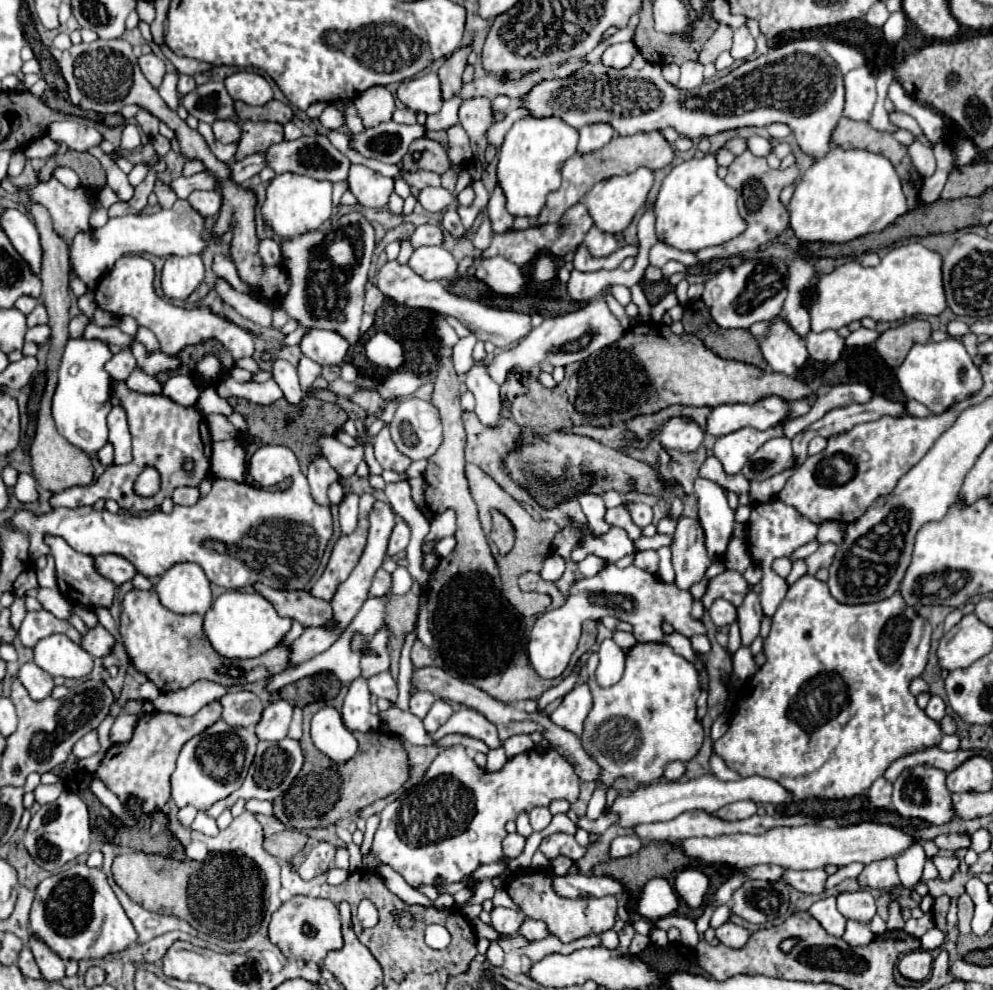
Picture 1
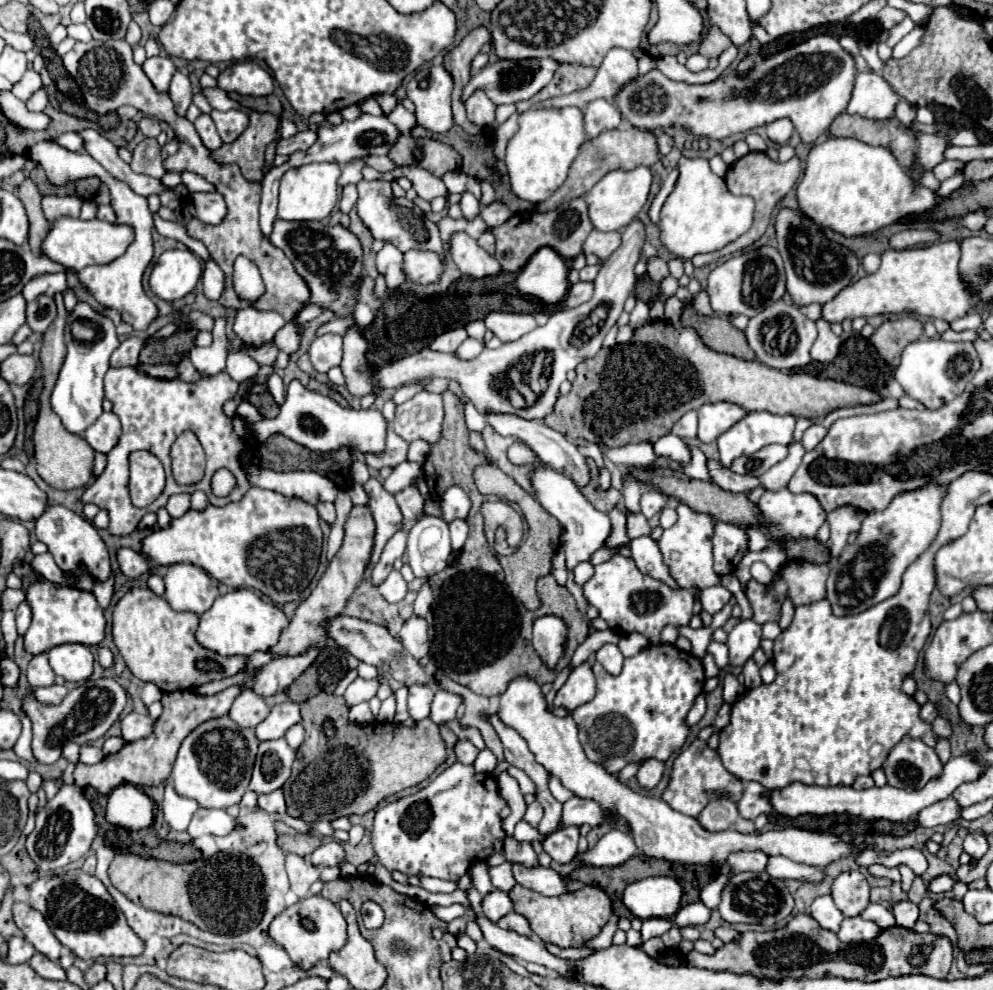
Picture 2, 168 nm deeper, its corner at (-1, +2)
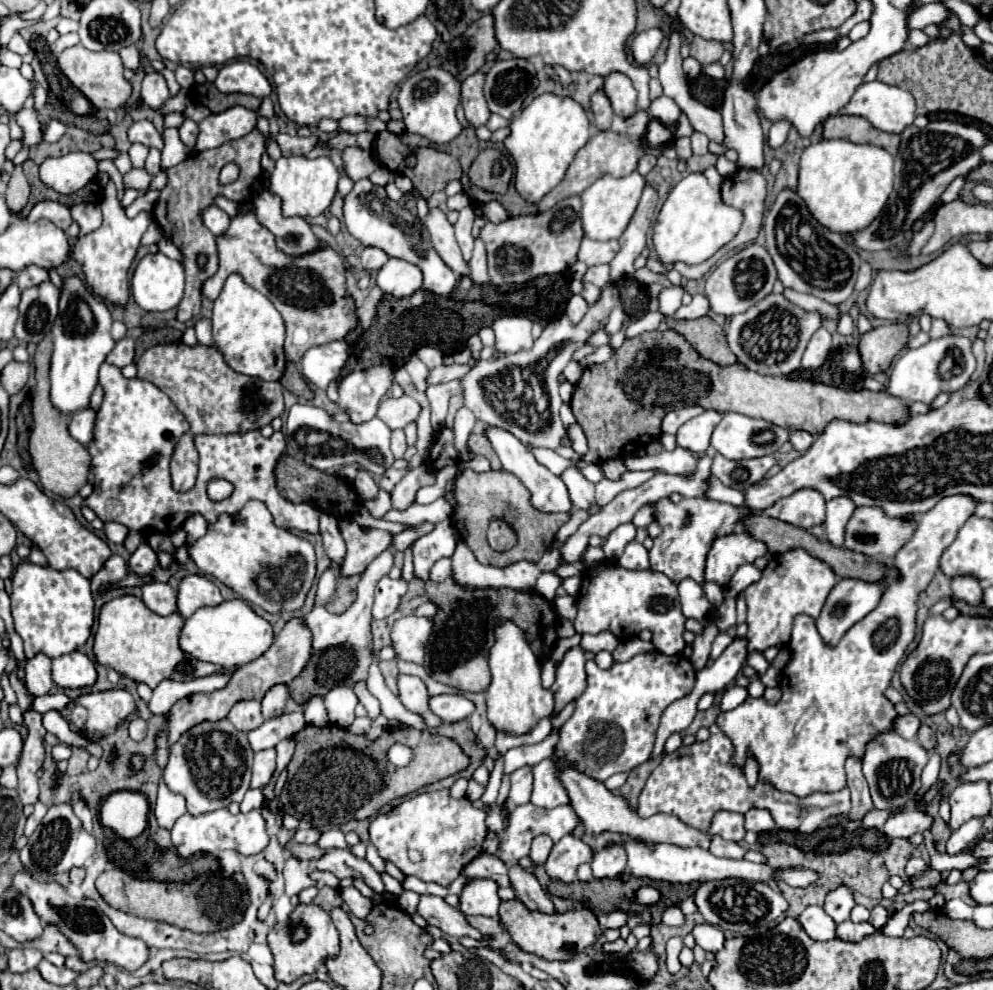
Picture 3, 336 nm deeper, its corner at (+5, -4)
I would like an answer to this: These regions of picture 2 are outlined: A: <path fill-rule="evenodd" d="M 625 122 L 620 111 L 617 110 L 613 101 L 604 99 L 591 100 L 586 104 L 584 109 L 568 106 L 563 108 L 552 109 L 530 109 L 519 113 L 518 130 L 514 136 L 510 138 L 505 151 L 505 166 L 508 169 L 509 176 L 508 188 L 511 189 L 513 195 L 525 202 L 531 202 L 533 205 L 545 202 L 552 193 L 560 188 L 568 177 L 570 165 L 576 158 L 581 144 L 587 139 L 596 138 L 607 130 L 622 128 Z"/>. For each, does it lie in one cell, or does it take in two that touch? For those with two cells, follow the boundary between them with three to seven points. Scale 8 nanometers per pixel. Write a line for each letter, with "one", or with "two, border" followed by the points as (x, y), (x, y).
A: two, border (582, 110), (582, 126), (587, 138)

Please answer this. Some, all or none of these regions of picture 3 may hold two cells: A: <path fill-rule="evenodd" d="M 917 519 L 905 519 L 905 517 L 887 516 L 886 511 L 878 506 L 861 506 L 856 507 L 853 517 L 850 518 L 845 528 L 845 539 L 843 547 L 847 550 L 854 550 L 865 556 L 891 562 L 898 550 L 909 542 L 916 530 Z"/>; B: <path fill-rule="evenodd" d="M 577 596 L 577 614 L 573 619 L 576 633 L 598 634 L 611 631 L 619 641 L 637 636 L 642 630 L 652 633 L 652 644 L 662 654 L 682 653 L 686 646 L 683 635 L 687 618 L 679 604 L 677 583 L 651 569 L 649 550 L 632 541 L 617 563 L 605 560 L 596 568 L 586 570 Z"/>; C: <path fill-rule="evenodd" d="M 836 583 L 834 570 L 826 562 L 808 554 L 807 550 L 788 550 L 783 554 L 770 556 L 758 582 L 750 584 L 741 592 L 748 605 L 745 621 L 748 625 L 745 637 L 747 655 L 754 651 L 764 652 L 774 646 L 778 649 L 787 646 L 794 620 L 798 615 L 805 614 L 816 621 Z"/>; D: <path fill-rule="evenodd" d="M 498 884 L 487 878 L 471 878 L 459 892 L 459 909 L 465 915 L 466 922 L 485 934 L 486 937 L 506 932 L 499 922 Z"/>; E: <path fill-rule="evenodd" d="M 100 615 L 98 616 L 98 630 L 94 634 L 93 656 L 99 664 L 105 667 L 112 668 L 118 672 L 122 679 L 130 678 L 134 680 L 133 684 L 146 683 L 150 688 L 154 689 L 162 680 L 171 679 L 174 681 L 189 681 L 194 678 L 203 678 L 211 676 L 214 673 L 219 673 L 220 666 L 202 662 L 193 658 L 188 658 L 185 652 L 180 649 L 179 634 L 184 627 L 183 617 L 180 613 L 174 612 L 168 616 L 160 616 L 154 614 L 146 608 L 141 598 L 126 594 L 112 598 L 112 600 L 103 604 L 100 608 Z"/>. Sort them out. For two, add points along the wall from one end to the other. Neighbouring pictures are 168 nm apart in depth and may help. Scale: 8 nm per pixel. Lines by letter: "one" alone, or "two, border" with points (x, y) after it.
A: one
B: two, border (616, 564), (627, 569), (650, 569)
C: one
D: two, border (465, 915), (479, 914), (495, 918)
E: one

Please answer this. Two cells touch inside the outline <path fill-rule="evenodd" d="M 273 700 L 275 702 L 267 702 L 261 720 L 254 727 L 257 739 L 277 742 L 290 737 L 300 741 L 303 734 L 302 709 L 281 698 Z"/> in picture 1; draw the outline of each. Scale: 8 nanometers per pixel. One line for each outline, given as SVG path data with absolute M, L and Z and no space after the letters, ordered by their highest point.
M284 699L273 700L275 702L267 702L267 708L263 709L261 720L254 727L257 739L260 741L277 742L288 737L294 707Z
M294 707L292 722L289 725L288 737L292 740L300 741L303 734L303 714L302 709Z

